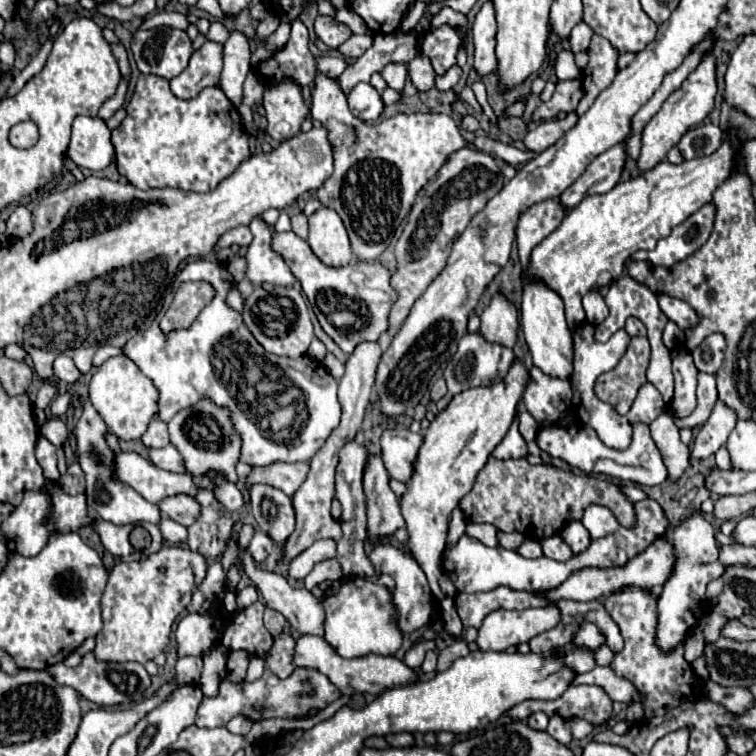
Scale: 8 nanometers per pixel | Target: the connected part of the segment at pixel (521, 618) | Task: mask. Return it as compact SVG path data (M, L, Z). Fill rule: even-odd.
M555 606L529 608L529 610L495 610L479 628L477 646L487 652L503 652L509 646L529 642L533 636L555 628L559 622L559 610Z

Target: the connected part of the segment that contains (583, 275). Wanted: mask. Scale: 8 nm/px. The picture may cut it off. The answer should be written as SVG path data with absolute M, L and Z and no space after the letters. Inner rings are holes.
M723 140L721 148L711 156L695 158L689 162L685 160L681 164L671 164L671 162L663 160L647 172L643 172L643 174L639 174L627 182L619 182L607 194L595 194L595 196L583 198L583 202L579 206L575 206L575 210L571 210L565 216L561 226L533 250L527 274L535 280L541 278L543 282L547 282L549 288L553 288L563 298L567 324L571 330L575 330L579 324L585 322L585 310L583 310L581 298L587 292L599 288L599 276L603 272L609 272L613 280L623 276L625 262L631 258L633 252L653 250L659 238L667 238L667 234L677 224L681 224L691 214L695 214L703 204L709 204L713 198L713 190L731 176L733 162L735 162L735 152L733 152L729 140Z

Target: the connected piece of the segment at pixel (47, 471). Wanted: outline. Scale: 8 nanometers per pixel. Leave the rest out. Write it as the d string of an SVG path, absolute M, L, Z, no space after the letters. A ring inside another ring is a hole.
M43 436L37 442L37 462L43 468L43 474L47 480L57 482L61 478L59 470L57 470L57 454L55 454L55 446L51 442L47 442Z

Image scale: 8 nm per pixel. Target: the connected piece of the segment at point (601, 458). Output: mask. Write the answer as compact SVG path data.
M581 422L573 424L569 428L559 428L559 426L541 428L539 434L537 434L537 444L549 456L561 458L561 460L569 462L571 466L575 466L575 468L579 468L587 474L601 473L639 486L657 486L657 484L663 484L665 478L667 478L667 468L661 460L661 454L655 446L655 440L651 438L647 424L637 424L637 434L633 434L631 446L623 452L607 448L599 440L599 436L595 434L595 430L591 430L591 426L581 424Z

